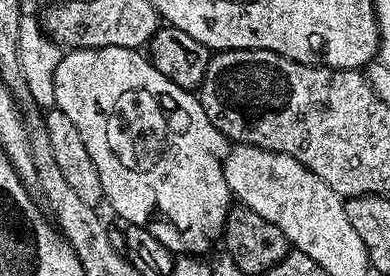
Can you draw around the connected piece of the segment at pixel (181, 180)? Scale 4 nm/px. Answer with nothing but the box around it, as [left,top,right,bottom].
[54,47,233,255]

